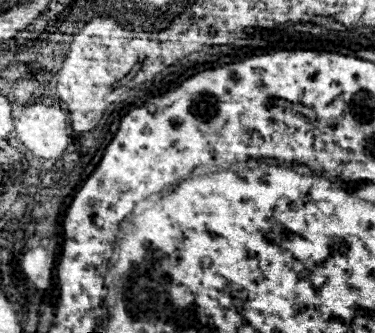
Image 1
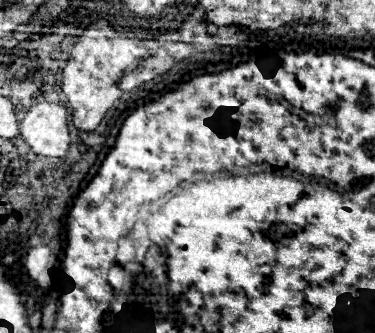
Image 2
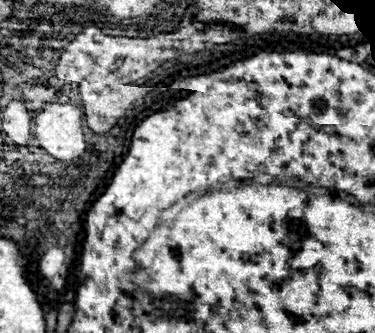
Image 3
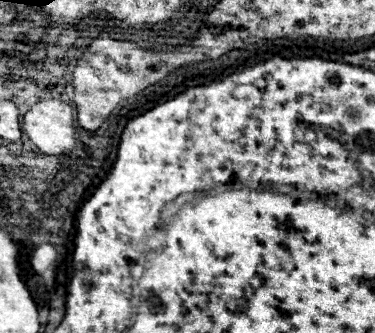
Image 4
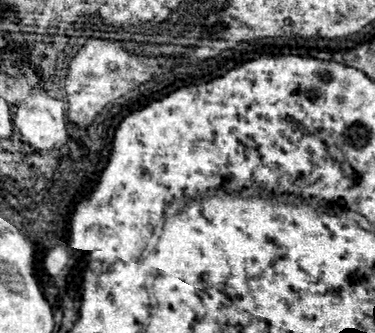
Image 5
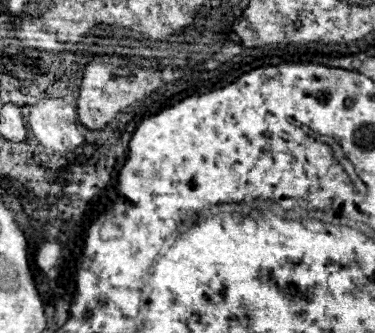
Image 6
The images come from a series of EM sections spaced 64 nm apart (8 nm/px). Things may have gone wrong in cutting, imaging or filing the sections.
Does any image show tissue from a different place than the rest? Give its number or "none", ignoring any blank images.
none

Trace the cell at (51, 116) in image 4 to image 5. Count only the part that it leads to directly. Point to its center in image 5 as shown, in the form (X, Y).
(41, 119)

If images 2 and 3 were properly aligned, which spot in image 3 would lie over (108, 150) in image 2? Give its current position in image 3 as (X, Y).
(120, 153)

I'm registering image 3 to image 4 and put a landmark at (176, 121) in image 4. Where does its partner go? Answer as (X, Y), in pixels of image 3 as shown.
(188, 124)

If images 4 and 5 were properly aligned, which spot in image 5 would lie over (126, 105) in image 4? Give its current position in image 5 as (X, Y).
(115, 101)

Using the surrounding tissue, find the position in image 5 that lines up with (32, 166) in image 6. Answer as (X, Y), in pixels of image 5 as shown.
(21, 162)

